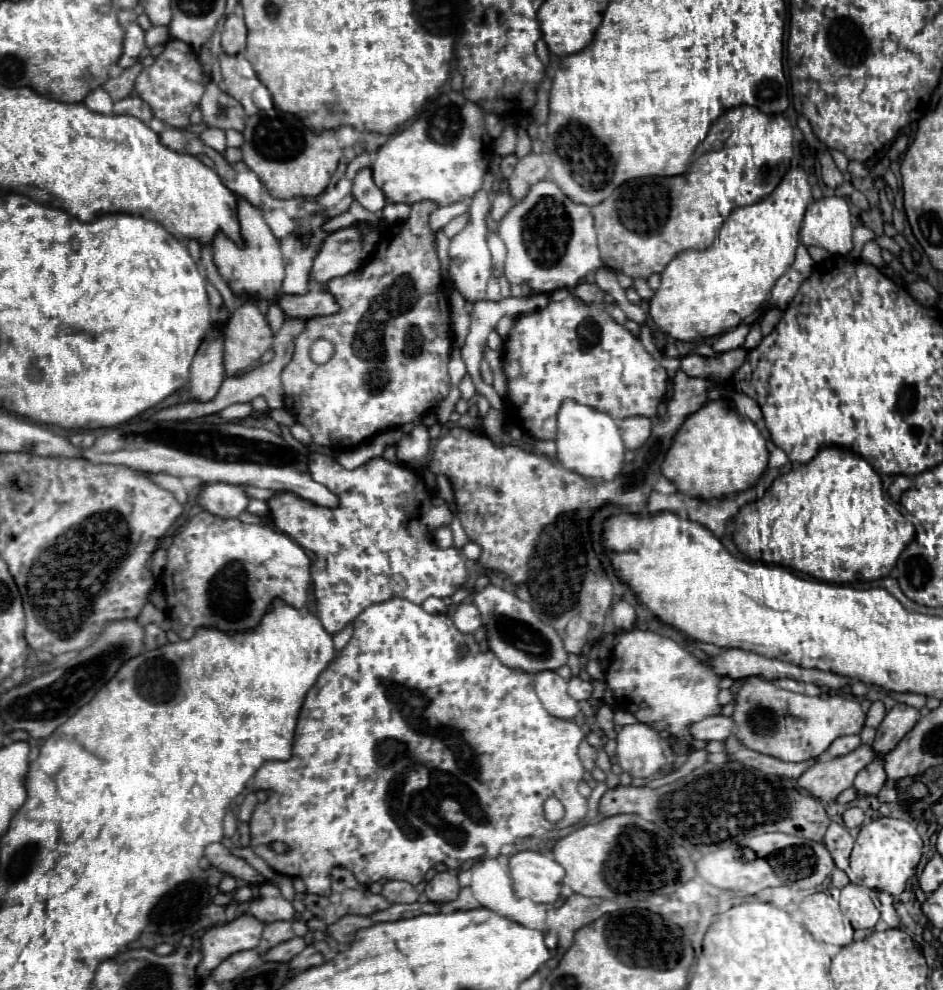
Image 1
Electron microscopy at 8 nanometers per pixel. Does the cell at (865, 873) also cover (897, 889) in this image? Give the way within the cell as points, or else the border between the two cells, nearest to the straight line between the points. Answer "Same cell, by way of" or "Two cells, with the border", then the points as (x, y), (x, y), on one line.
Same cell, by way of (886, 873)

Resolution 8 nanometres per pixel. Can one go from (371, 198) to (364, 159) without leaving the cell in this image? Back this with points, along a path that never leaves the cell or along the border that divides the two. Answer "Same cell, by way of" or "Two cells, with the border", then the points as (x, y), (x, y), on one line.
Two cells, with the border (352, 180), (359, 174), (359, 171), (362, 171), (366, 168), (370, 168)

